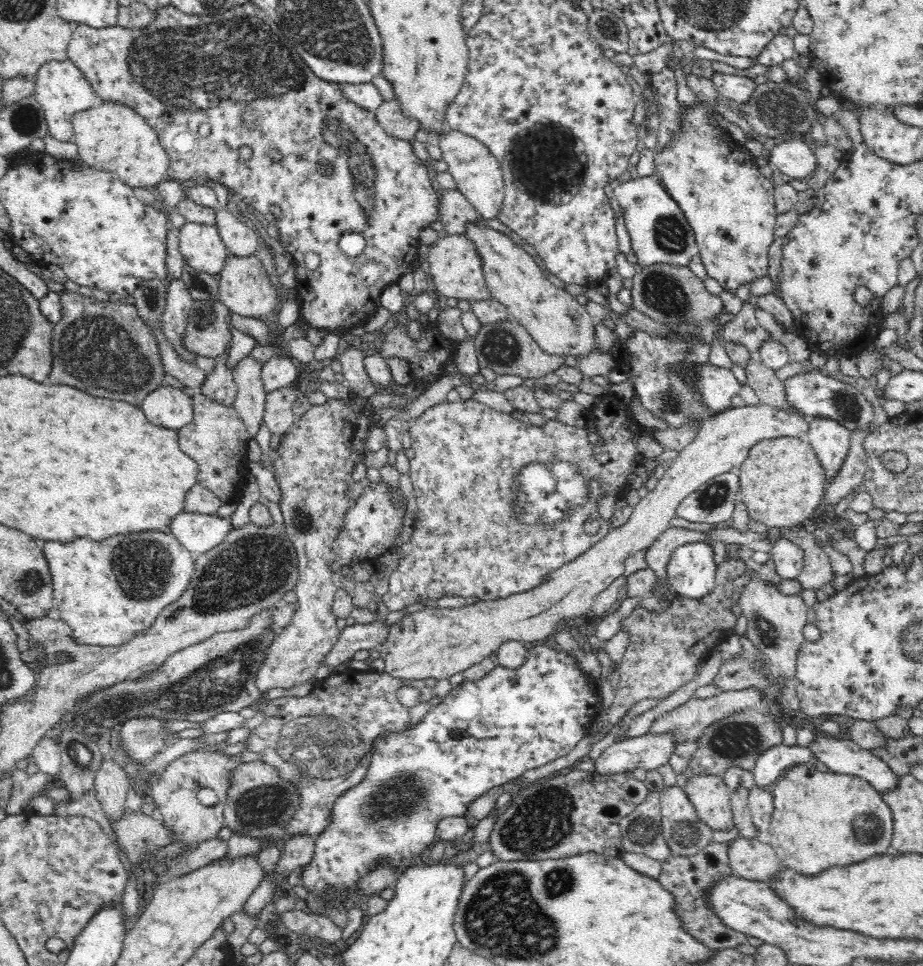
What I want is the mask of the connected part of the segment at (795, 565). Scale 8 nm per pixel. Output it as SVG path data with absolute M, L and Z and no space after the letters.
M776 537L771 541L771 555L776 565L778 575L782 579L797 579L804 564L804 549L786 537Z

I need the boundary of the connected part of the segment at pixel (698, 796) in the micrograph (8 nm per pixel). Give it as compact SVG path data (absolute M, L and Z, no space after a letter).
M688 773L686 794L696 809L699 820L711 830L728 832L735 827L730 804L730 788L722 777L696 776Z

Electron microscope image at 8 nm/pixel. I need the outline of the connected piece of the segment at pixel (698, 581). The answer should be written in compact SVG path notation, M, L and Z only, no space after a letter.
M681 544L666 565L667 583L673 594L699 599L714 588L716 569L710 544Z

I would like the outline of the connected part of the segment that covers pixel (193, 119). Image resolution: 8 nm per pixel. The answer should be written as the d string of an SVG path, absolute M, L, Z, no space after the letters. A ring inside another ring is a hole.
M247 3L243 5L236 4L227 11L218 12L216 14L208 14L204 16L188 16L182 14L175 6L167 5L159 7L156 12L157 18L142 30L127 30L120 26L92 29L86 25L79 25L69 40L67 46L67 59L72 61L80 72L88 80L92 90L97 95L99 102L106 104L119 104L131 108L136 114L140 115L152 130L159 137L162 148L168 153L171 163L168 167L167 178L177 179L180 182L186 182L191 178L204 176L216 182L220 182L228 190L233 191L237 199L244 200L254 210L258 210L262 216L275 226L281 235L281 244L294 257L294 266L296 267L295 287L300 301L300 312L305 318L305 322L310 327L318 327L328 329L334 333L345 333L349 331L362 330L364 324L372 317L379 308L378 296L386 286L390 286L400 280L403 275L411 270L412 264L419 255L420 232L428 228L435 222L442 221L440 215L440 198L432 186L432 179L428 176L428 169L422 163L422 159L416 155L412 142L404 140L400 137L389 135L384 127L380 125L380 121L376 119L376 115L368 109L362 108L360 105L353 103L344 95L344 91L340 89L340 83L332 83L321 79L314 74L314 71L306 64L306 61L297 52L294 45L286 38L283 30L278 24L274 23L269 16L256 4ZM164 110L171 111L172 123L169 125L162 123L160 113ZM241 146L250 146L252 148L252 158L250 160L241 159L238 155L238 149ZM270 152L278 152L280 159L274 161L270 157ZM318 161L332 161L334 165L334 174L330 178L324 178L317 171ZM272 206L276 206L280 210L280 216L275 216L270 210ZM346 232L356 232L362 235L366 246L362 254L358 256L348 257L340 249L340 238ZM308 253L318 255L320 266L316 270L308 270L304 263L304 258Z

